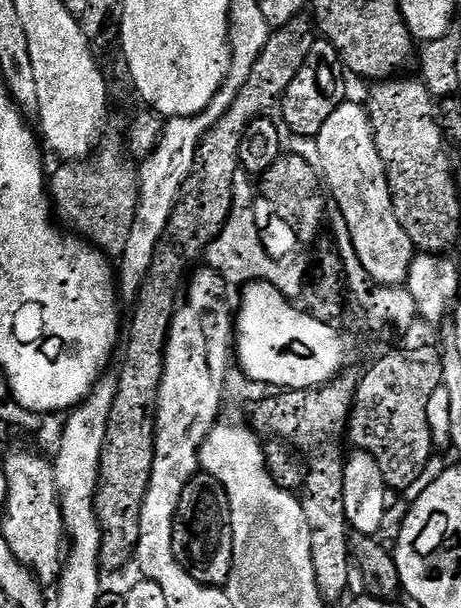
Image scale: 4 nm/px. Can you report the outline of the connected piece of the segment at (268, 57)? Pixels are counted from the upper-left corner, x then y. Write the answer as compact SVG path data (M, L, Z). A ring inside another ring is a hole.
M295 18L287 26L278 27L270 34L237 99L224 108L225 116L217 125L210 126L202 137L196 166L177 198L177 208L159 241L145 284L136 297L137 309L133 313L133 321L127 325L129 344L125 347L125 360L121 363L121 375L116 376L115 405L111 409L101 454L101 480L97 486L97 520L101 523L99 562L106 572L123 570L128 563L134 562L137 553L141 510L155 461L157 398L159 385L163 381L165 342L173 314L177 312L179 296L186 286L191 268L198 262L196 259L200 260L211 243L219 237L221 227L235 206L233 182L239 176L241 165L239 141L243 141L247 125L278 106L281 94L287 85L291 85L291 81L295 81L295 73L303 69L303 61L307 61L307 53L311 53L315 35L310 20L306 19Z

